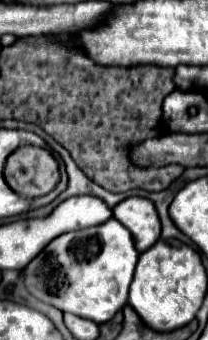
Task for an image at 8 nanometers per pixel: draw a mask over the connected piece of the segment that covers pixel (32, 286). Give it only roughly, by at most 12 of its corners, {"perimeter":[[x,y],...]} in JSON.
{"perimeter":[[115,219],[55,237],[25,269],[33,297],[105,323],[139,253]]}

